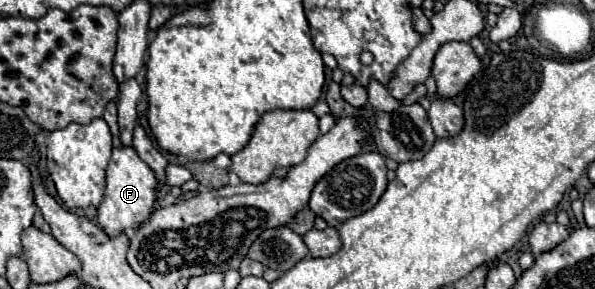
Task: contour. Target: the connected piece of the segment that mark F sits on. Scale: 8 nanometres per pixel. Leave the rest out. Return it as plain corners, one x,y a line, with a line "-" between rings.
133,146
115,148
111,162
107,166
107,188
103,202
97,208
97,224
109,236
115,238
125,228
139,228
155,204
155,172
135,154

